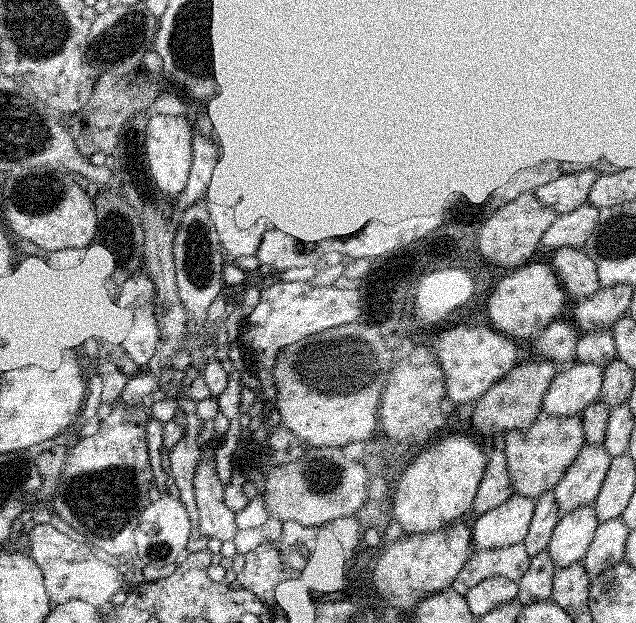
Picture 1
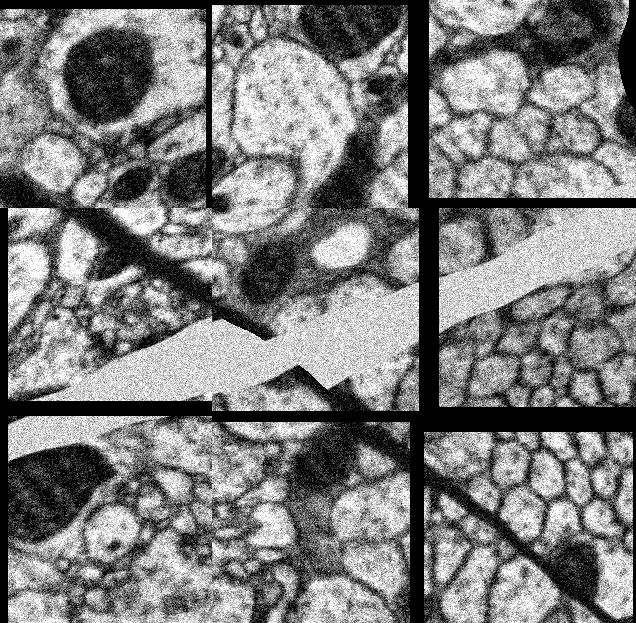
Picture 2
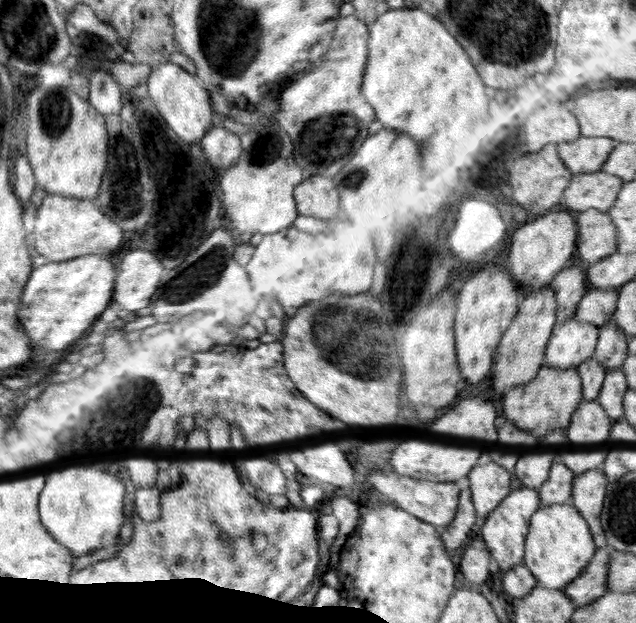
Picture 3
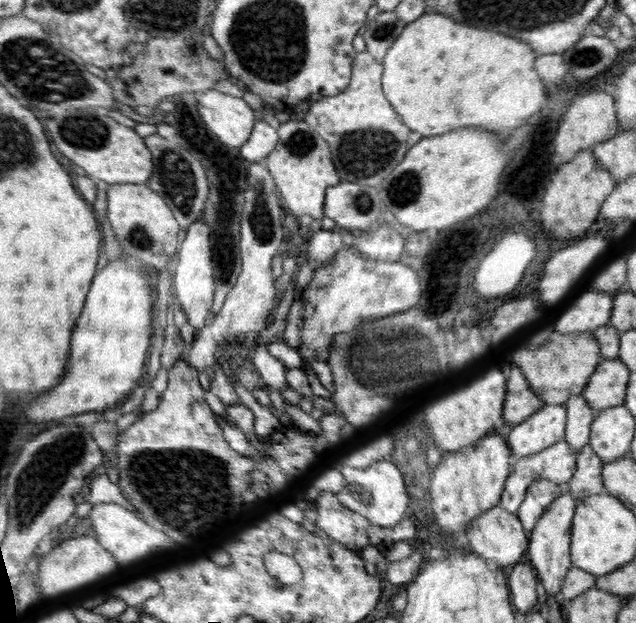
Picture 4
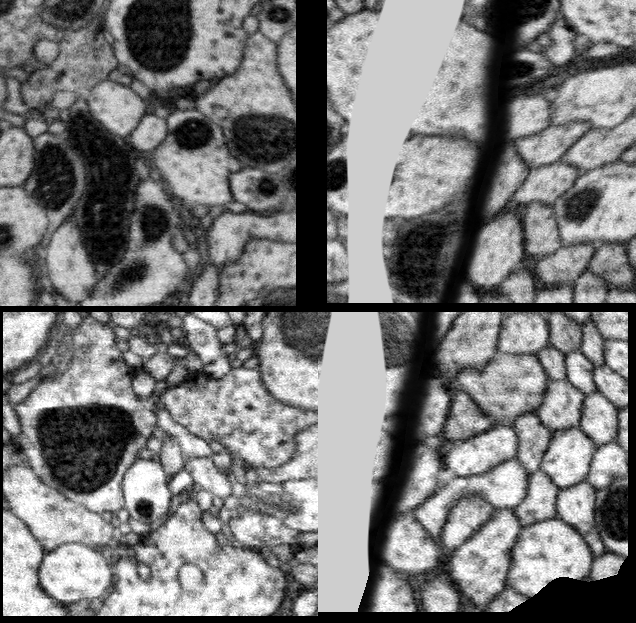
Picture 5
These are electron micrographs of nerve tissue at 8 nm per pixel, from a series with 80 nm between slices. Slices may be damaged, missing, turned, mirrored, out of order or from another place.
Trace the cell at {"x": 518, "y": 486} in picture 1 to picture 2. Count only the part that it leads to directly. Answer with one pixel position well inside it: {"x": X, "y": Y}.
{"x": 466, "y": 449}

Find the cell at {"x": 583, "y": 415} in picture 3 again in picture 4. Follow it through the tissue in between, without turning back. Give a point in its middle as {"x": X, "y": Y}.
{"x": 607, "y": 390}

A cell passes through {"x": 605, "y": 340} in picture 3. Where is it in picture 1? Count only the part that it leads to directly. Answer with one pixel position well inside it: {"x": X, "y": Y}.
{"x": 619, "y": 384}

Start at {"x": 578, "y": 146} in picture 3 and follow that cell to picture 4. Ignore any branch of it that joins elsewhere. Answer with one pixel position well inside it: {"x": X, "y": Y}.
{"x": 626, "y": 154}

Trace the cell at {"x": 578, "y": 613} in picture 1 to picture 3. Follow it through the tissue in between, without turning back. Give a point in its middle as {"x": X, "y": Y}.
{"x": 588, "y": 496}

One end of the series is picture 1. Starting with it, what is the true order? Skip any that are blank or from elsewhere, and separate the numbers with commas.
1, 4, 5, 2, 3

